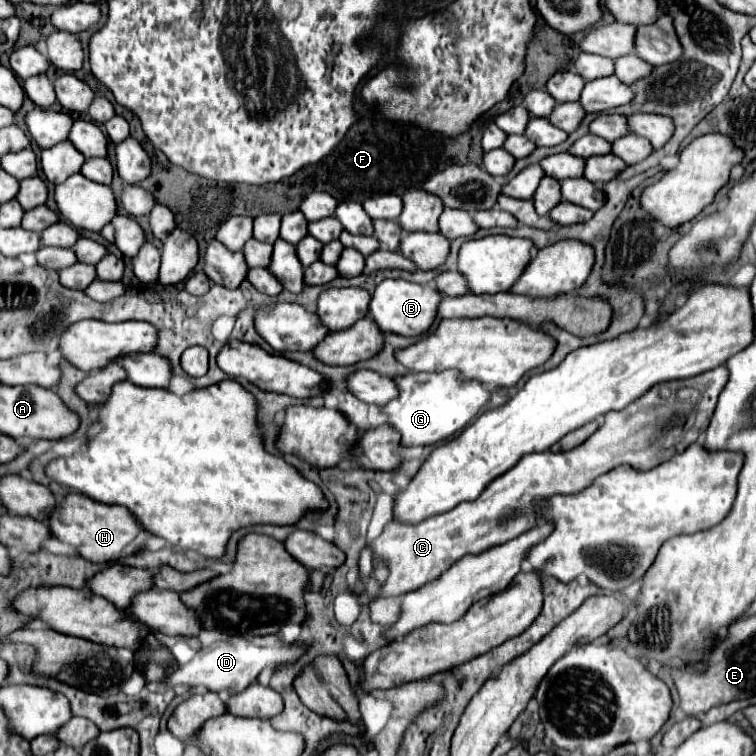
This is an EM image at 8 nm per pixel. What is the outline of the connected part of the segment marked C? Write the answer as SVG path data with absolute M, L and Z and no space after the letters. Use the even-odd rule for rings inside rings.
M713 370L685 380L661 382L627 408L619 412L607 412L605 424L581 446L559 454L545 450L523 456L509 472L493 480L477 500L463 502L449 512L421 520L421 524L393 524L391 520L383 534L371 544L373 568L377 566L377 556L387 560L391 570L389 580L385 586L379 586L373 578L373 572L369 576L361 576L363 590L359 594L367 598L389 598L417 590L439 578L465 554L479 554L533 528L533 520L537 520L537 508L533 508L533 500L549 500L549 496L555 494L581 492L593 484L597 476L607 474L623 464L629 464L637 470L651 470L657 464L663 464L693 444L709 426L717 406L713 400L715 394L719 394L719 384L713 380ZM521 510L525 512L521 520L513 520L513 524L497 524L501 516Z

